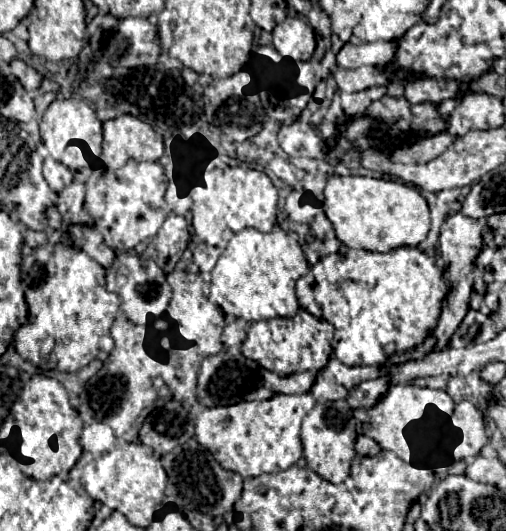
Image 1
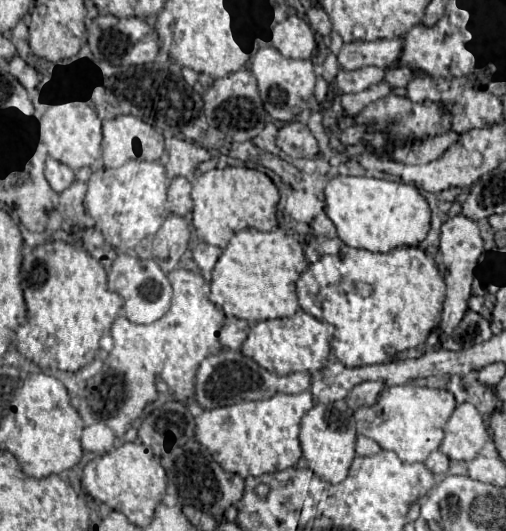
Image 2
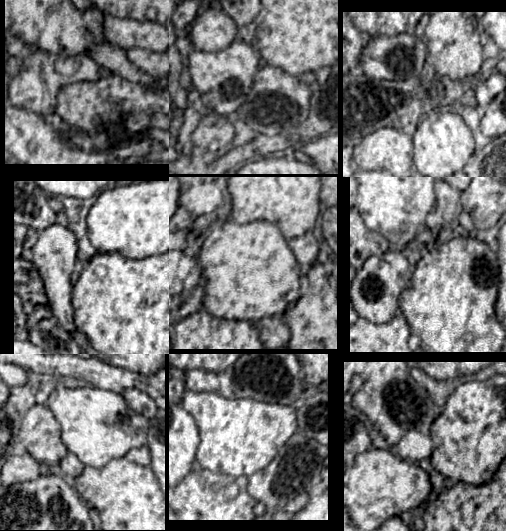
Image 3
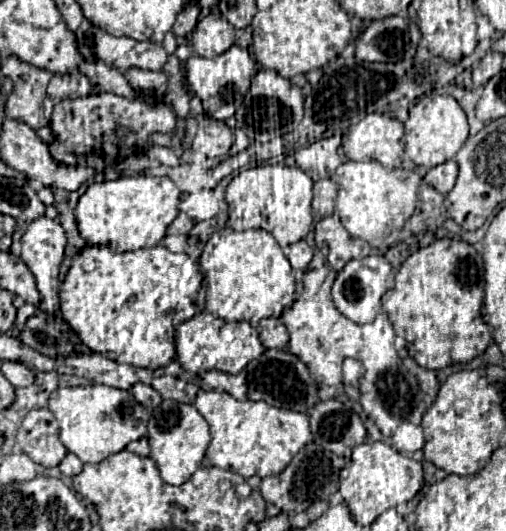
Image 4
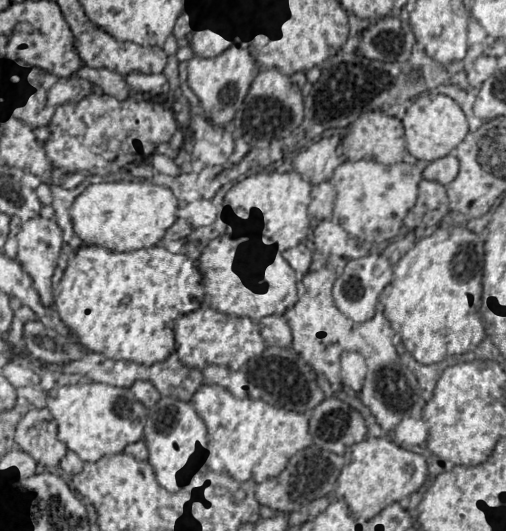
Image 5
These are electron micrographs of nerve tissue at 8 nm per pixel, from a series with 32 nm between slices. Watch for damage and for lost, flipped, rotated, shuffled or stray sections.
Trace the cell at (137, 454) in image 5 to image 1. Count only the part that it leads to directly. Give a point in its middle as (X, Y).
(367, 447)

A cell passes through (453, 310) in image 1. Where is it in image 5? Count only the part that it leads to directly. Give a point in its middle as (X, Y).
(38, 243)

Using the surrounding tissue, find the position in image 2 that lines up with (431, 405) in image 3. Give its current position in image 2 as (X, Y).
(82, 396)

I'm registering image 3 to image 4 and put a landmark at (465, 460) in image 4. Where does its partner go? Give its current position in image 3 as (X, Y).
(474, 468)

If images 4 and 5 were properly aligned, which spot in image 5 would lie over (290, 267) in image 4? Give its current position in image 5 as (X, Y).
(291, 270)

